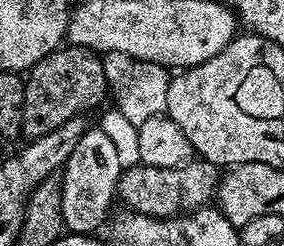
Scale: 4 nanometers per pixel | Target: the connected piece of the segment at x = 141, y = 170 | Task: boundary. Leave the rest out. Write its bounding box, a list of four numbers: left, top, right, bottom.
[117,157,219,219]

